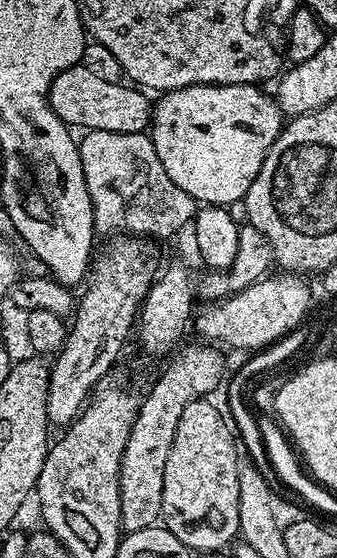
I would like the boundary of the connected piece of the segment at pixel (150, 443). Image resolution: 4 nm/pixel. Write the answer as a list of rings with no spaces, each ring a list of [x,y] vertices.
[[[215,345],[187,347],[174,352],[171,364],[160,373],[151,392],[142,396],[137,421],[129,433],[125,453],[119,470],[119,496],[121,497],[122,530],[130,532],[156,526],[160,522],[161,489],[165,485],[165,461],[169,461],[169,449],[173,449],[173,437],[177,433],[177,421],[185,413],[185,405],[206,396],[223,379],[224,352]]]

